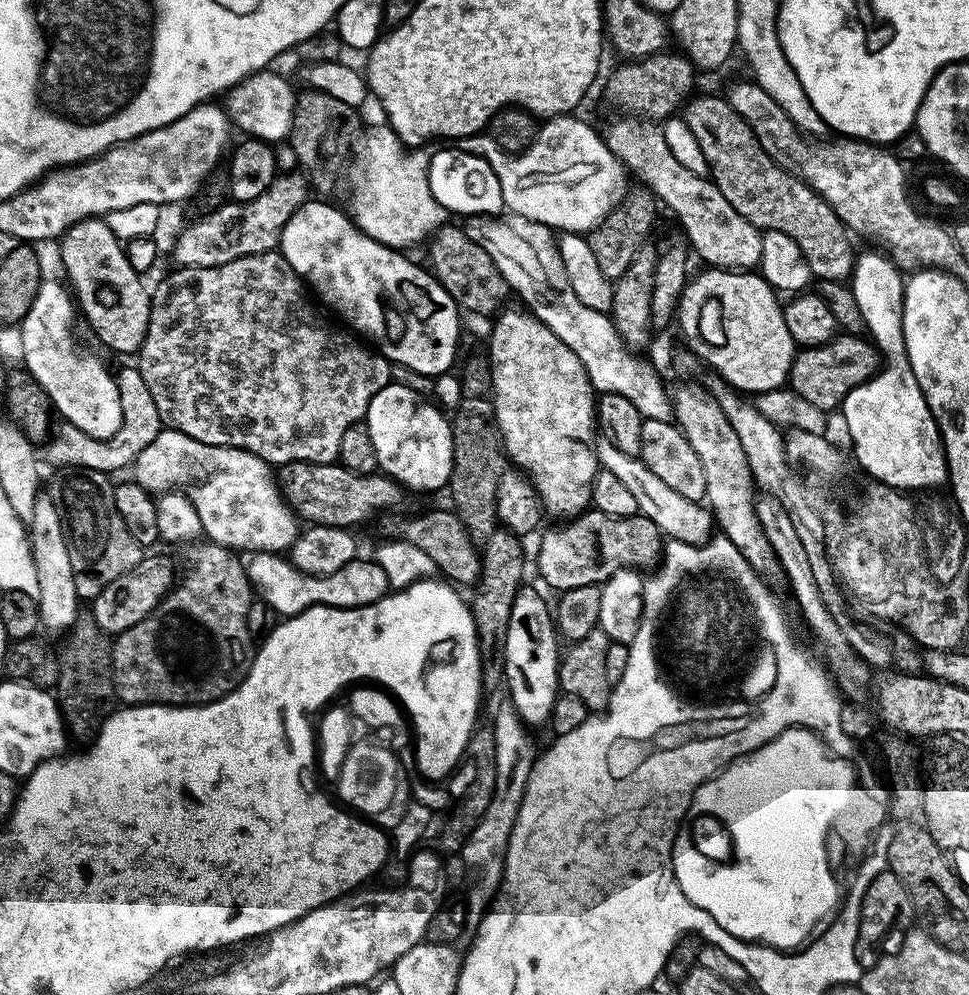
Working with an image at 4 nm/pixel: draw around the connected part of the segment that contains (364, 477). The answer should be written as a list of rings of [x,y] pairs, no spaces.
[[[294,462],[279,465],[278,483],[284,499],[301,521],[309,525],[338,526],[349,530],[355,529],[355,524],[364,524],[367,520],[374,519],[379,512],[388,512],[391,508],[398,507],[400,499],[406,495],[405,489],[391,476],[385,476],[379,471],[358,474],[343,468],[339,462]]]

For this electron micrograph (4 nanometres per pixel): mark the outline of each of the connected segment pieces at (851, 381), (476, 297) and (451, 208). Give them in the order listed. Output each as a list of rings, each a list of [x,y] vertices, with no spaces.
[[[840,334],[829,344],[823,344],[817,348],[800,348],[788,371],[787,387],[797,392],[802,398],[806,398],[806,402],[811,402],[813,406],[818,406],[825,414],[828,414],[831,413],[831,408],[832,411],[839,409],[840,403],[846,398],[846,394],[850,394],[850,390],[854,390],[859,384],[865,384],[869,378],[875,376],[881,364],[882,357],[876,346],[863,335]]]
[[[463,227],[439,228],[427,241],[427,248],[429,260],[427,263],[430,265],[432,275],[465,313],[477,312],[480,316],[491,317],[501,307],[499,304],[510,296],[508,284],[502,278],[498,266],[494,266],[490,254],[486,254],[486,250],[478,246],[478,242],[470,242],[470,238],[466,238]]]
[[[448,146],[432,152],[428,161],[428,177],[430,178],[430,192],[447,213],[452,212],[458,216],[490,216],[501,215],[505,211],[504,199],[502,198],[501,183],[484,158],[473,154],[473,152],[462,151],[458,146]]]

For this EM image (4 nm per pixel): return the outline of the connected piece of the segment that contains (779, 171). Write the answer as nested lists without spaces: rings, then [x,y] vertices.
[[[693,95],[687,101],[682,112],[682,119],[690,126],[690,134],[698,138],[698,146],[702,149],[702,154],[706,154],[710,179],[718,186],[718,190],[722,190],[726,202],[730,202],[730,206],[734,206],[734,210],[738,210],[738,214],[742,214],[742,218],[746,218],[746,222],[750,222],[754,227],[769,232],[781,232],[794,238],[794,242],[798,242],[810,266],[813,277],[820,280],[847,281],[852,274],[854,251],[852,252],[852,244],[848,241],[850,233],[843,222],[836,217],[834,210],[800,177],[792,175],[785,168],[779,168],[773,162],[770,154],[762,150],[754,130],[746,126],[742,114],[738,114],[738,110],[734,110],[734,106],[730,106],[723,95],[698,95]]]

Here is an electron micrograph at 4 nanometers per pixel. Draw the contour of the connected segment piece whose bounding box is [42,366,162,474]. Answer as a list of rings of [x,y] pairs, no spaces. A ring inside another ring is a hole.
[[[132,366],[118,372],[116,385],[122,398],[122,424],[118,432],[109,440],[99,440],[78,430],[73,424],[61,423],[61,428],[57,432],[55,429],[54,435],[47,441],[48,449],[42,452],[47,463],[49,460],[56,468],[89,468],[109,474],[116,474],[119,468],[127,469],[136,463],[138,454],[142,454],[142,450],[146,450],[146,446],[150,446],[150,442],[154,442],[154,438],[158,438],[162,431],[158,406],[154,406],[154,397],[150,395],[150,389],[147,388],[146,382],[142,382],[139,367]]]

